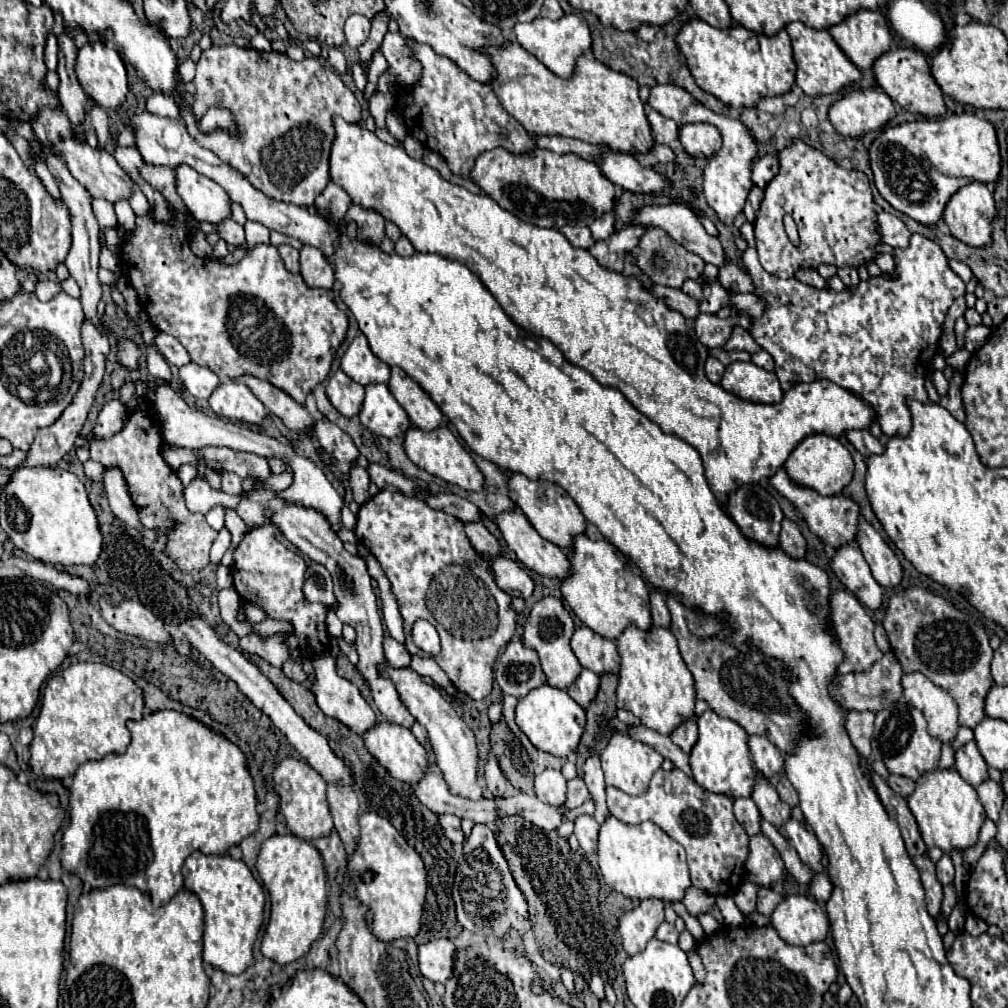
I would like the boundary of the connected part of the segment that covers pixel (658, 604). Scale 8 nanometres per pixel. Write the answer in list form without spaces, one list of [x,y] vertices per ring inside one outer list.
[[[651,589],[651,619],[653,619],[655,625],[661,625],[661,627],[669,629],[671,617],[669,617],[665,599],[663,599],[663,595],[657,589]]]

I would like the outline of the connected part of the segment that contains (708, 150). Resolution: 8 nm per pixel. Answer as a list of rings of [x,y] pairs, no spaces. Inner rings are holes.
[[[709,123],[683,125],[679,141],[691,157],[709,157],[721,149],[721,133],[715,125]]]

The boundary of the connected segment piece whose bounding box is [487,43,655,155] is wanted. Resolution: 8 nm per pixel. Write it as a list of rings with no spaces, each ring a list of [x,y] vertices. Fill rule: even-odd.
[[[507,43],[505,49],[489,47],[487,53],[497,69],[497,79],[491,83],[491,89],[529,133],[573,137],[589,145],[605,145],[611,151],[631,155],[649,153],[655,147],[651,125],[639,99],[639,83],[633,77],[581,55],[575,75],[561,79],[519,43]]]

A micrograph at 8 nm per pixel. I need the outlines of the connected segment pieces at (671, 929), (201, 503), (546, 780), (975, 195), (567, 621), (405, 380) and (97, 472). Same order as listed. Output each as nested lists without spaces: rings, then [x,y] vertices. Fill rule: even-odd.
[[[663,921],[663,923],[659,925],[657,933],[655,933],[655,937],[657,937],[657,939],[667,941],[667,943],[671,943],[673,945],[677,945],[679,936],[679,931],[675,929],[675,925],[671,925],[671,923],[667,923],[667,921]]]
[[[191,481],[189,487],[185,489],[185,505],[191,513],[201,513],[201,515],[207,515],[207,511],[211,511],[213,507],[217,505],[223,505],[223,507],[237,507],[241,497],[231,497],[231,495],[225,495],[221,491],[215,491],[213,487],[209,487],[209,483],[205,481]]]
[[[545,769],[543,773],[535,775],[535,795],[549,805],[561,805],[565,801],[565,783],[567,779],[561,771]]]
[[[971,181],[953,193],[943,211],[951,235],[971,247],[985,247],[991,243],[993,215],[995,203],[989,185],[979,181]]]
[[[545,597],[539,603],[535,603],[529,613],[529,619],[523,627],[523,645],[537,651],[541,669],[547,677],[547,685],[551,685],[555,689],[567,689],[577,679],[579,671],[583,669],[579,665],[579,661],[575,659],[575,653],[569,647],[571,631],[575,631],[575,623],[573,623],[569,611],[563,607],[563,603],[555,597]]]
[[[391,367],[391,377],[387,387],[395,395],[397,403],[407,411],[409,421],[415,427],[423,431],[431,431],[441,425],[443,413],[439,411],[439,407],[403,369]]]
[[[89,459],[89,461],[83,463],[83,473],[85,473],[85,477],[87,477],[89,481],[93,481],[93,483],[103,483],[105,465],[101,465],[101,463]]]

